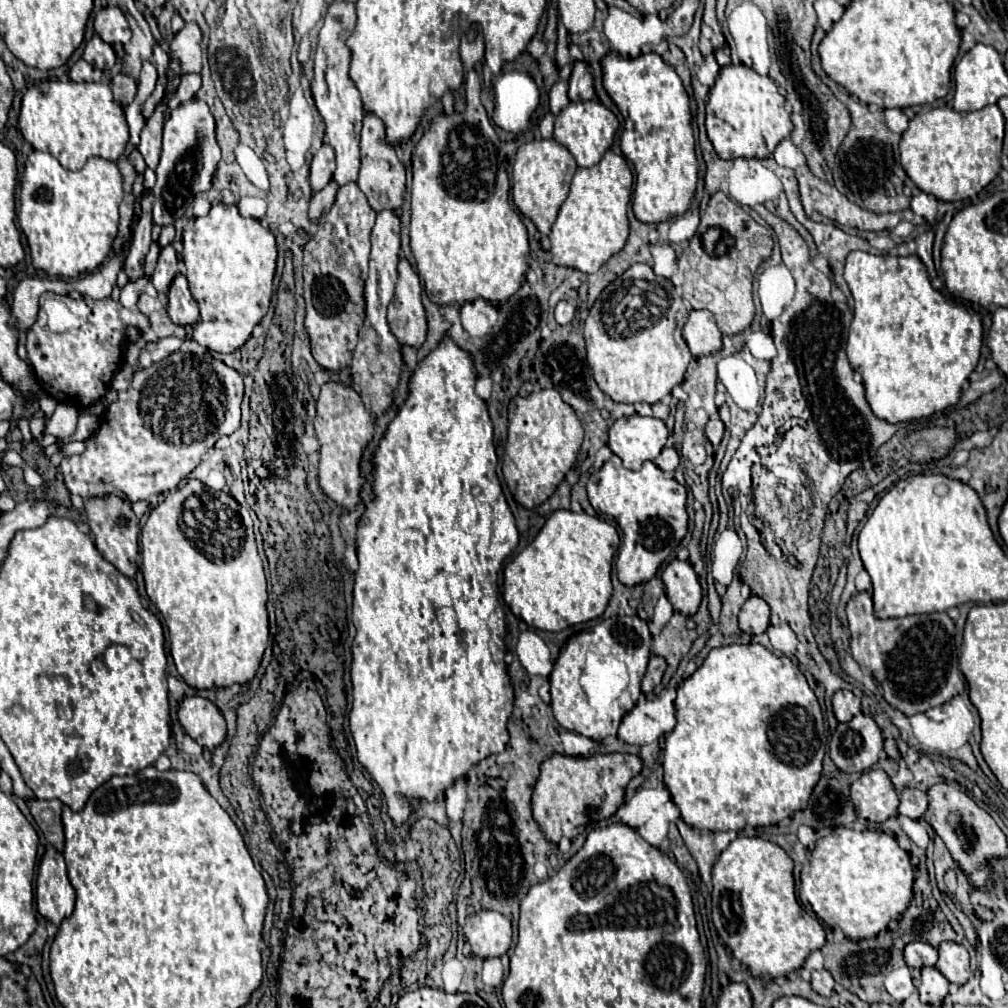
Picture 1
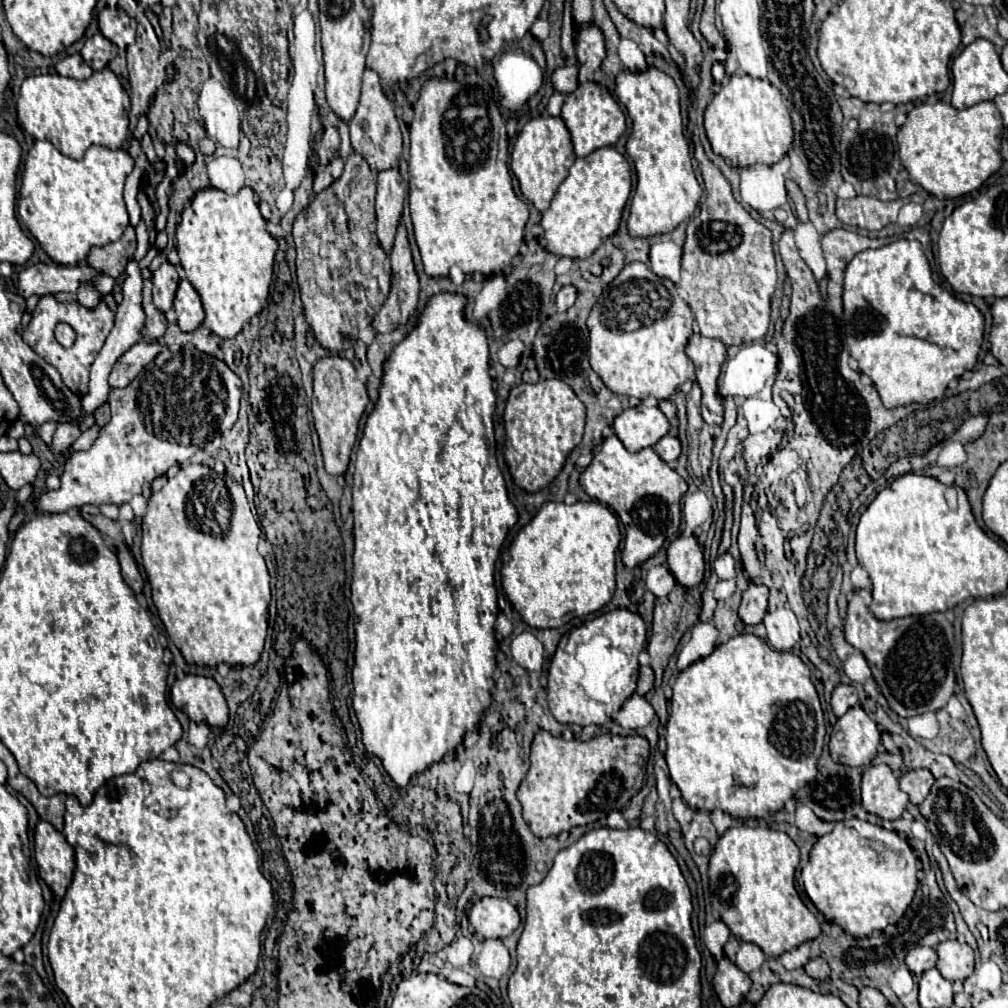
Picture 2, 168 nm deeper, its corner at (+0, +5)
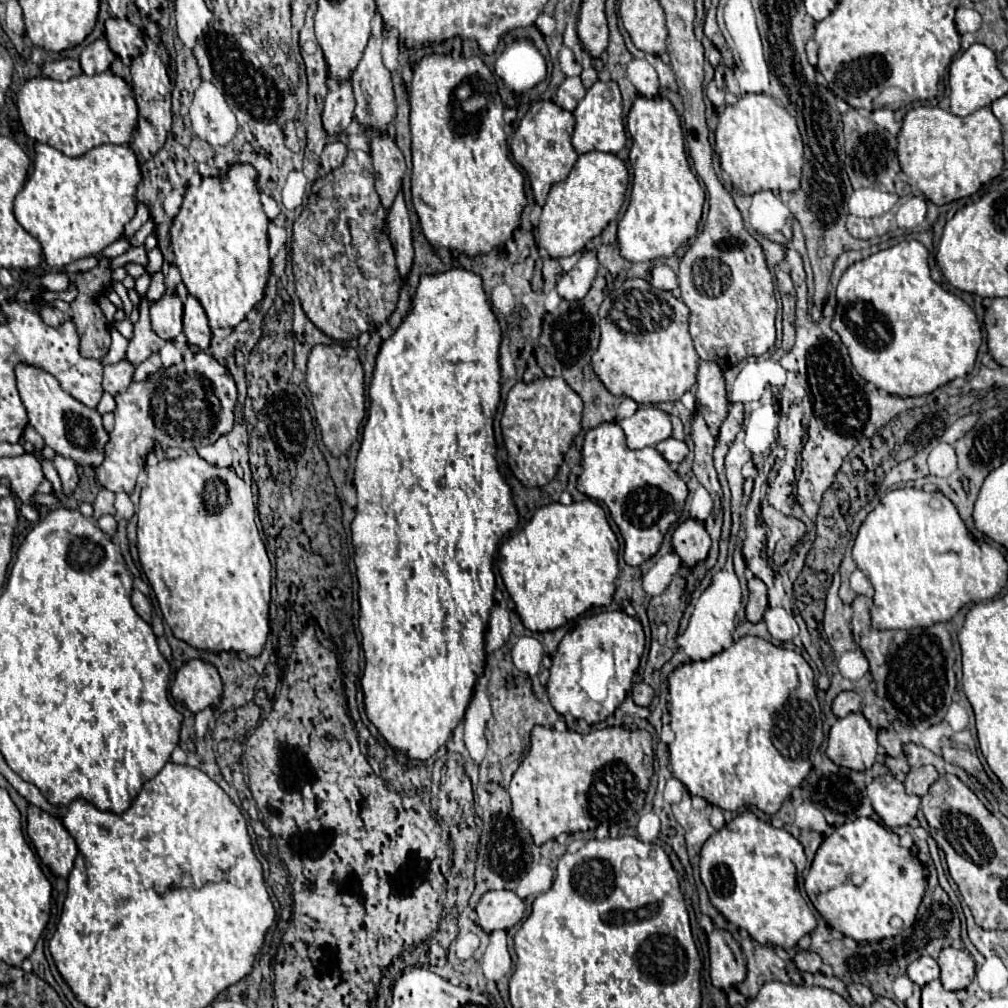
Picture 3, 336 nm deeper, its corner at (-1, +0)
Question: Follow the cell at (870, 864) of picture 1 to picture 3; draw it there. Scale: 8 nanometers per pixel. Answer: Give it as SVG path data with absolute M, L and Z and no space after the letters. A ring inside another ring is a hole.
M856 818L824 838L804 886L832 928L857 942L878 941L910 926L910 916L916 916L926 890L926 876L920 860L898 844L892 830L872 818Z

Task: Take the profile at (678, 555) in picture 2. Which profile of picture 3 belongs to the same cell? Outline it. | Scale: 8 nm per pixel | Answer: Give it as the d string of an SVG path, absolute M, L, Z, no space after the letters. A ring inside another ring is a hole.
M688 518L676 526L672 534L672 546L682 558L682 564L694 568L698 562L702 562L708 556L710 534L700 520Z

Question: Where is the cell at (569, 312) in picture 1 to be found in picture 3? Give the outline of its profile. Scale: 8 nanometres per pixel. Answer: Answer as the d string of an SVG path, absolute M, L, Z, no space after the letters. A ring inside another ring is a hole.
M584 248L580 252L580 258L576 260L576 264L564 272L556 284L556 292L564 298L564 300L580 300L588 294L596 272L598 272L598 258L596 258L596 250L594 248Z

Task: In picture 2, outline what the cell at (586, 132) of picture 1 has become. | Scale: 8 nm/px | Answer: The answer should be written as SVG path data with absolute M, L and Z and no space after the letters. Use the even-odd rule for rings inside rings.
M593 81L579 85L565 99L563 109L561 109L561 119L565 121L565 127L571 133L571 141L573 141L577 157L587 157L595 149L601 149L601 147L607 147L607 145L615 145L617 139L625 131L625 115L619 109L617 101L611 97L611 93L607 89L603 89L601 85L597 85Z

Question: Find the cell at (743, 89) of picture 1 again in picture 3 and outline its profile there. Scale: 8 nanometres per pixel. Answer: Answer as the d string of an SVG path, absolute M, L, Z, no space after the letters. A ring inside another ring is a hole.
M746 94L736 106L726 106L718 118L716 152L732 186L744 194L760 190L796 192L804 166L804 144L796 120L764 94Z

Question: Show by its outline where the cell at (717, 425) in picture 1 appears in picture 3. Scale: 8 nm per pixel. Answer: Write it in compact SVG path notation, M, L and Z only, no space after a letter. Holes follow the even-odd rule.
M700 362L696 378L698 378L696 398L702 406L702 416L710 428L710 432L714 432L714 436L716 436L720 424L728 416L728 406L730 406L728 396L726 396L722 368L718 368L718 364Z

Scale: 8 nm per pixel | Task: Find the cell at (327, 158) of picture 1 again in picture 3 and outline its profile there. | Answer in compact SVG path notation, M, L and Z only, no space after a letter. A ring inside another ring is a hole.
M330 74L326 78L328 94L324 100L324 112L322 112L322 122L328 134L340 134L342 130L348 128L354 116L354 94L352 94L352 84L350 80L334 80Z

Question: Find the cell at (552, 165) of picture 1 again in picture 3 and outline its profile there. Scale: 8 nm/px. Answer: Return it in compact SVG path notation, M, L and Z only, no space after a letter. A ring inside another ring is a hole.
M552 100L534 102L516 128L516 134L510 146L512 156L528 172L534 198L540 206L546 202L546 192L550 190L550 186L558 180L564 180L570 168L574 166L574 162L578 160L578 154L570 142L572 132L574 132L574 114L560 108Z

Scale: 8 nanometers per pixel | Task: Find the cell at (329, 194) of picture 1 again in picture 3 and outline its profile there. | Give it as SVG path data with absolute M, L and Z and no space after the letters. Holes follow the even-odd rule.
M334 140L334 142L330 142L330 144L326 144L326 146L324 146L324 152L322 152L322 154L326 156L326 158L324 158L324 162L326 162L326 164L330 164L330 168L334 170L334 168L338 168L338 166L342 164L342 160L346 158L346 152L348 152L348 150L346 150L346 146L344 146L342 142Z

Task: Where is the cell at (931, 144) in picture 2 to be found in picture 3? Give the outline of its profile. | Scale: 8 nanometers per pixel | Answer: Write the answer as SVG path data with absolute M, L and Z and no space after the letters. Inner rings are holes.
M914 106L904 116L898 134L898 160L914 192L922 193L938 206L960 200L1000 176L1004 166L1000 122L990 108L980 108L960 118L938 106Z

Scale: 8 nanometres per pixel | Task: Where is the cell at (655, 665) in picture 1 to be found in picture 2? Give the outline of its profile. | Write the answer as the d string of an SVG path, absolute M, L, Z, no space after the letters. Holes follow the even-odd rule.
M649 665L639 669L639 683L637 683L637 693L647 695L653 689L653 669Z

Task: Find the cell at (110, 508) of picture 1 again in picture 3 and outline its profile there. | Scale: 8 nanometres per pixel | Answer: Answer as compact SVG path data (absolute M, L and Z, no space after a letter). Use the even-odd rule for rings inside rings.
M134 590L134 594L132 594L132 606L134 606L134 610L136 610L148 624L152 624L152 606L150 606L150 600L148 600L140 590Z

